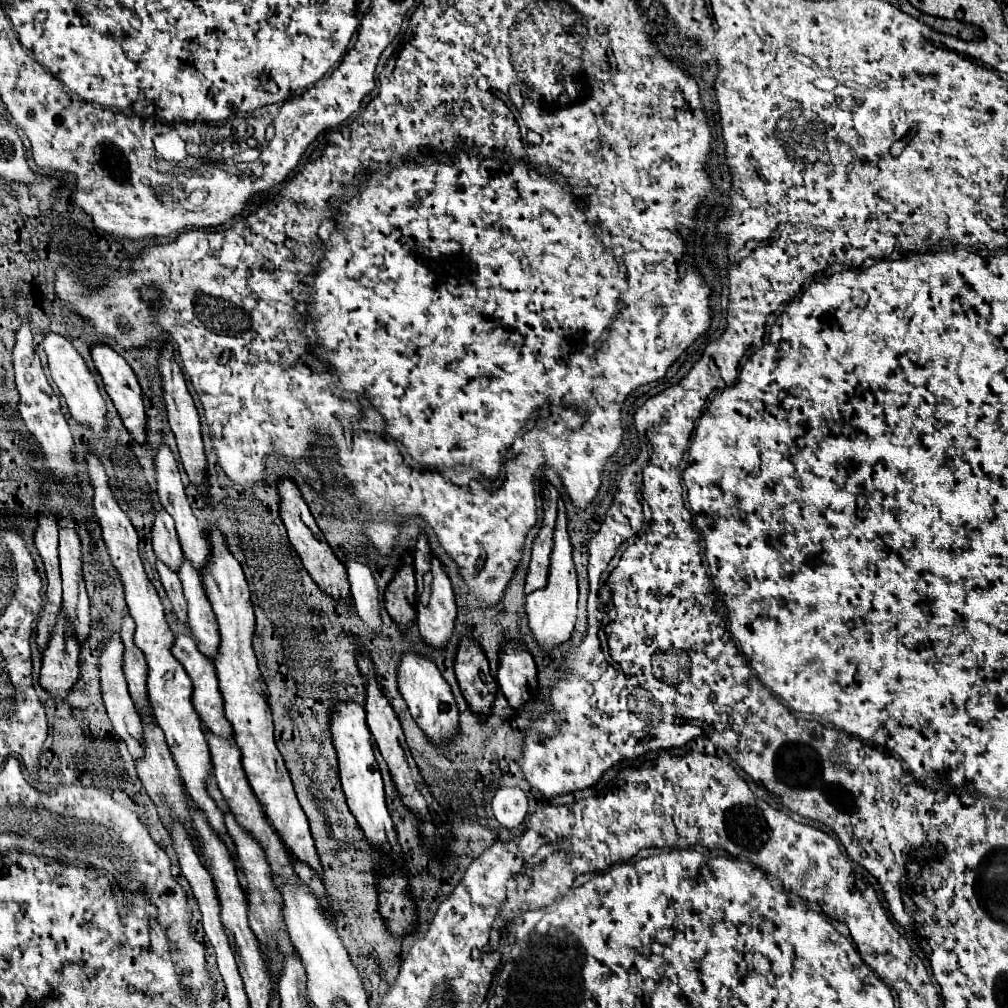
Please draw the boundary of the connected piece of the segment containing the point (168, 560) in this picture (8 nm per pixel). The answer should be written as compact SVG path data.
M155 514L153 530L151 530L153 550L159 560L163 560L169 568L179 568L179 560L183 560L181 544L175 532L173 518L169 514Z

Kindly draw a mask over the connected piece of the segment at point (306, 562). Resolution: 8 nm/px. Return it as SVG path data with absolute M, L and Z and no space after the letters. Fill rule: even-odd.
M285 476L285 478L279 478L277 480L277 492L279 492L279 498L281 498L281 508L279 508L279 514L281 514L281 520L287 528L287 534L289 534L289 542L293 544L293 548L297 550L297 554L301 556L301 562L303 566L307 568L307 572L311 574L311 578L319 584L319 588L335 598L349 598L351 592L349 592L349 584L347 584L347 572L343 568L343 564L335 558L333 550L329 548L323 532L319 530L319 526L315 524L315 518L311 514L311 510L307 508L301 492L299 492L299 486L293 478Z

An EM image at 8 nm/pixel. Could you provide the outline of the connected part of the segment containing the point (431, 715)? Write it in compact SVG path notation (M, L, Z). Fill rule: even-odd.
M407 650L401 654L399 660L399 692L403 696L403 700L409 706L411 716L415 718L415 722L423 728L423 732L427 732L427 736L431 736L431 740L435 744L439 744L439 740L443 740L443 736L451 736L451 732L457 732L457 704L453 698L453 692L449 688L449 684L443 680L441 672L437 670L435 662L423 654L419 654L417 650Z

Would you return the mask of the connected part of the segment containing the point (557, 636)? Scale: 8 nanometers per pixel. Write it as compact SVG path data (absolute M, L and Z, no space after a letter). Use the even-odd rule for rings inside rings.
M559 498L559 516L557 516L553 540L555 540L555 546L553 546L553 554L551 554L549 582L543 590L535 590L535 592L527 594L527 604L525 604L531 632L535 634L535 640L543 646L543 650L553 650L561 642L567 642L575 628L575 616L577 616L577 572L575 572L575 564L571 558L573 546L569 540L567 512L565 512L563 498Z

